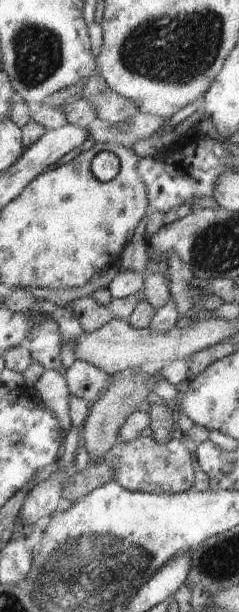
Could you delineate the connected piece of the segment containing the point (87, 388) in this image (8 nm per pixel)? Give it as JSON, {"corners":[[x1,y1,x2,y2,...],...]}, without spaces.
{"corners":[[77,360,66,371,66,382,70,395,81,398,90,404,99,399,102,389,108,385,109,376,94,365,83,360]]}

